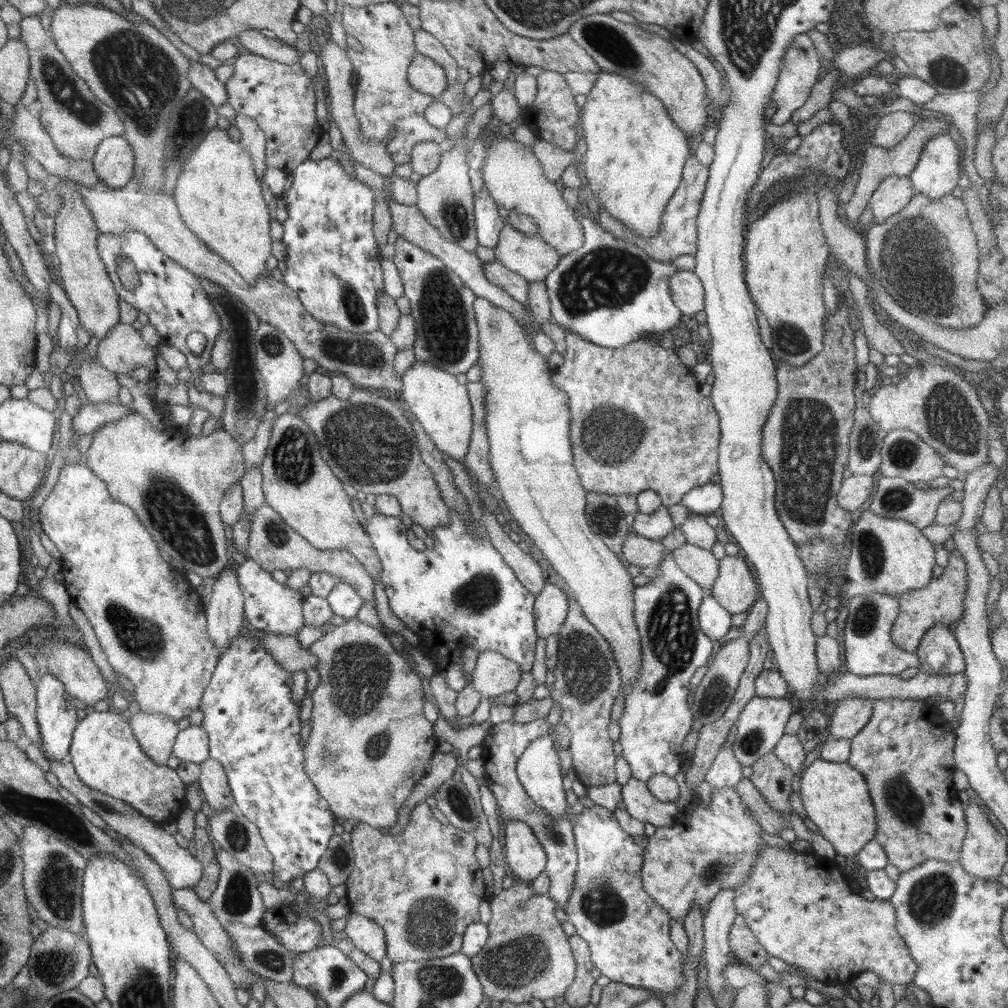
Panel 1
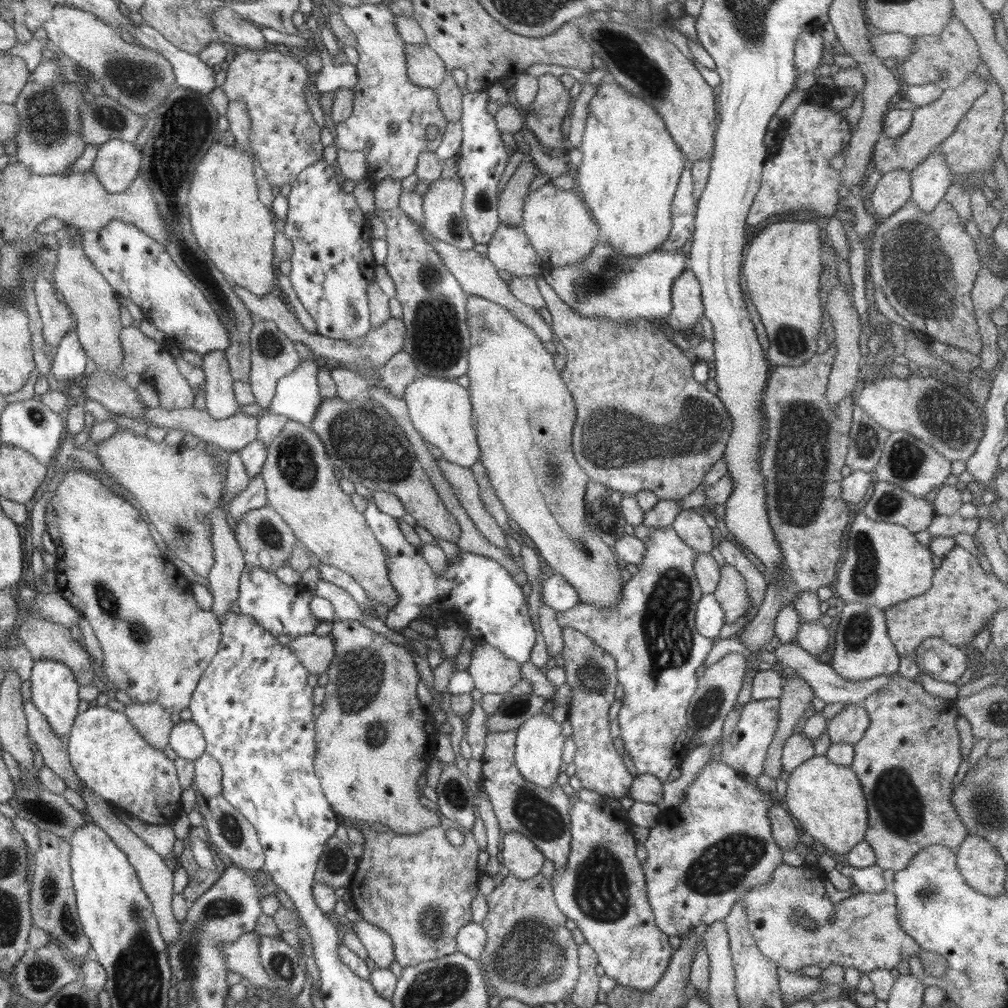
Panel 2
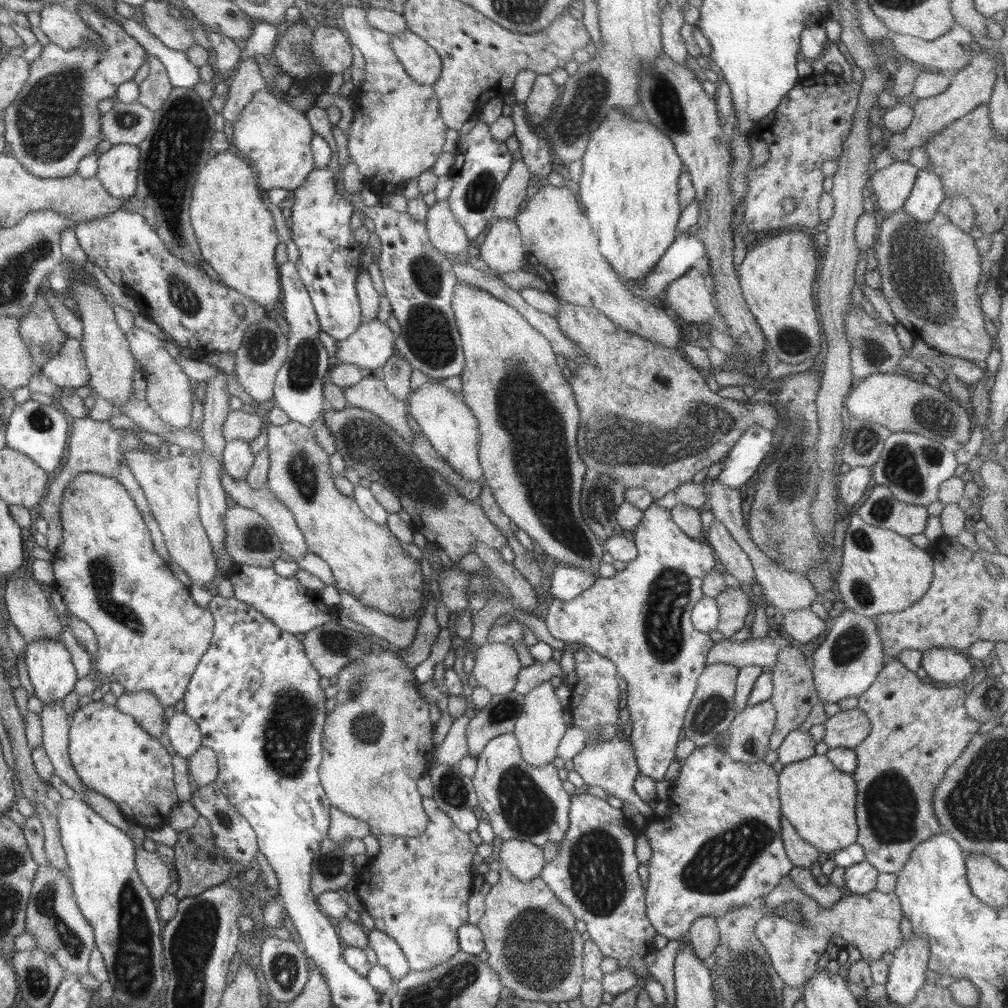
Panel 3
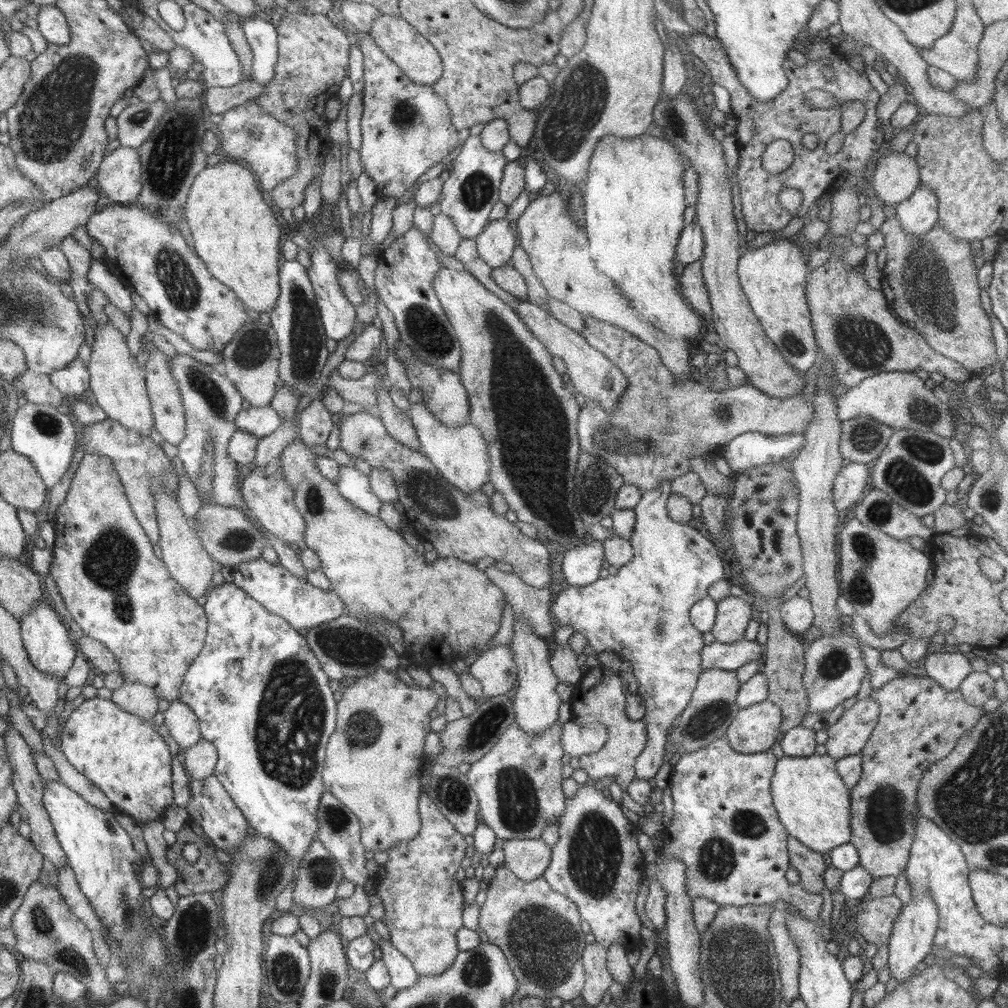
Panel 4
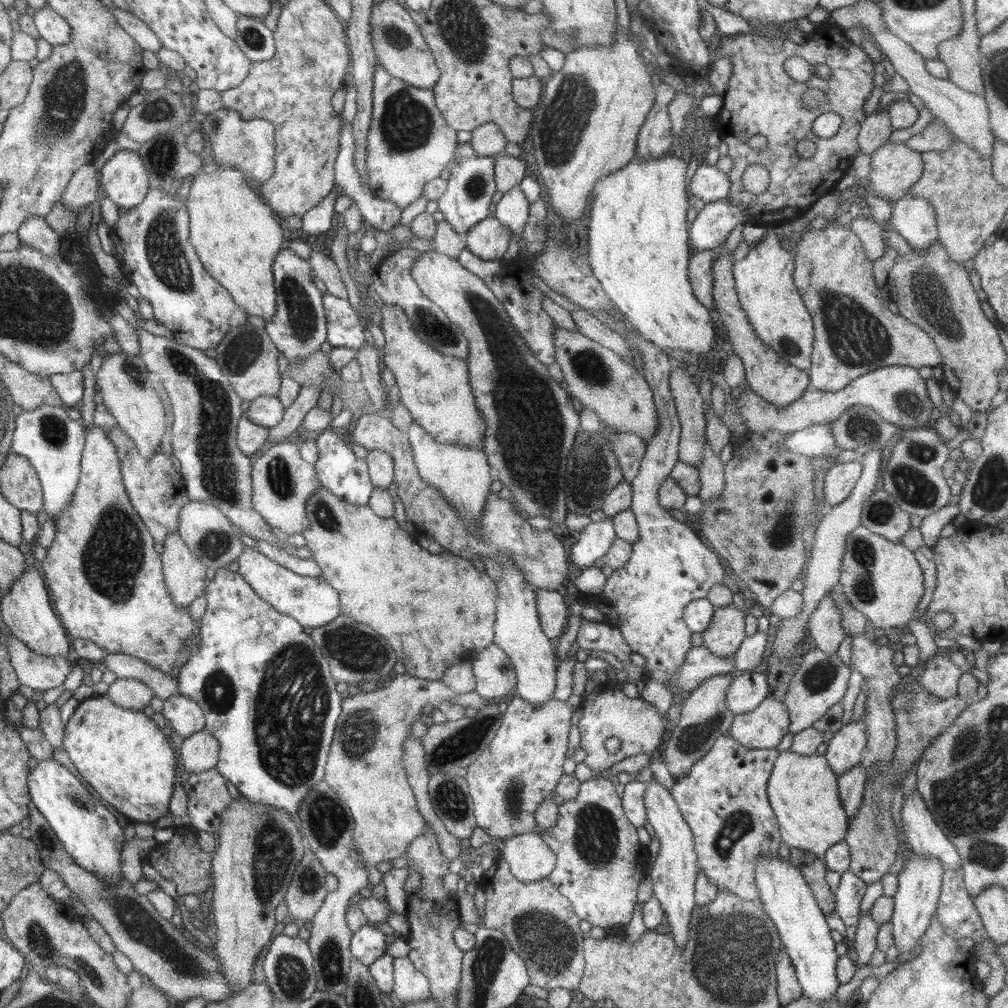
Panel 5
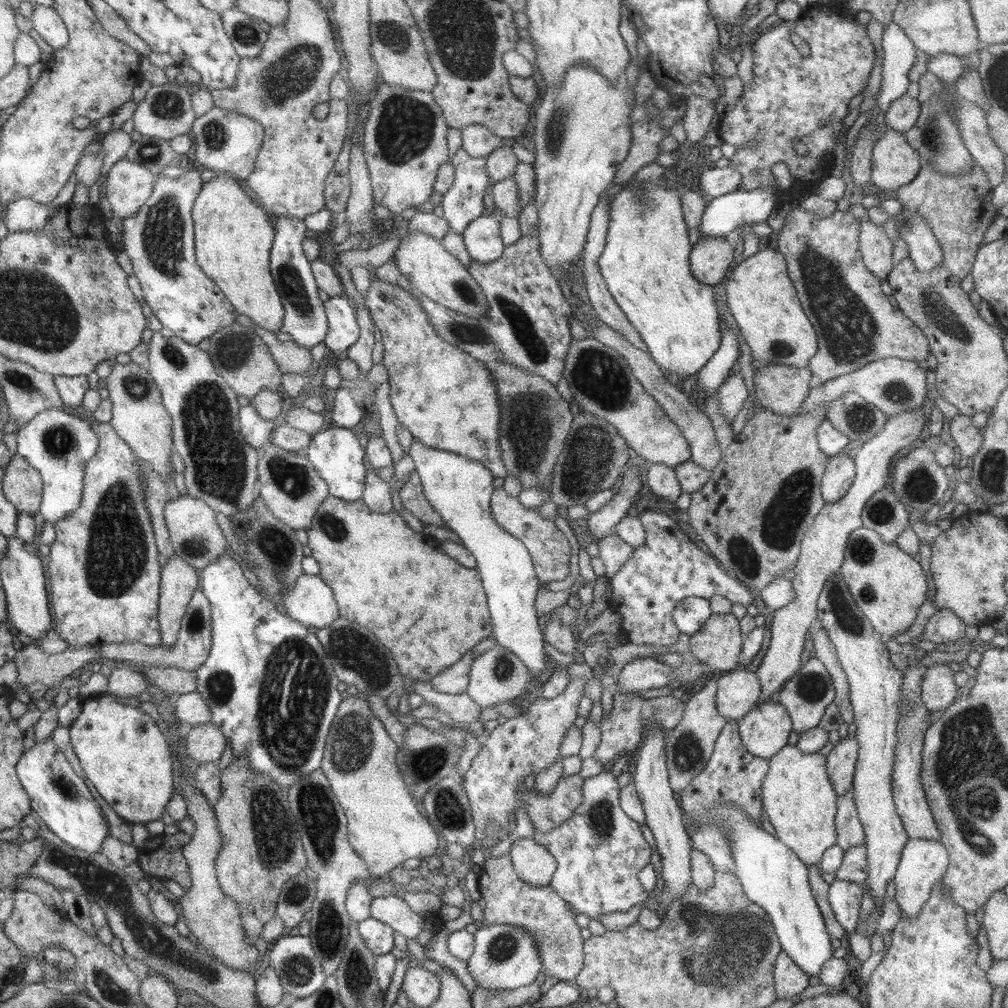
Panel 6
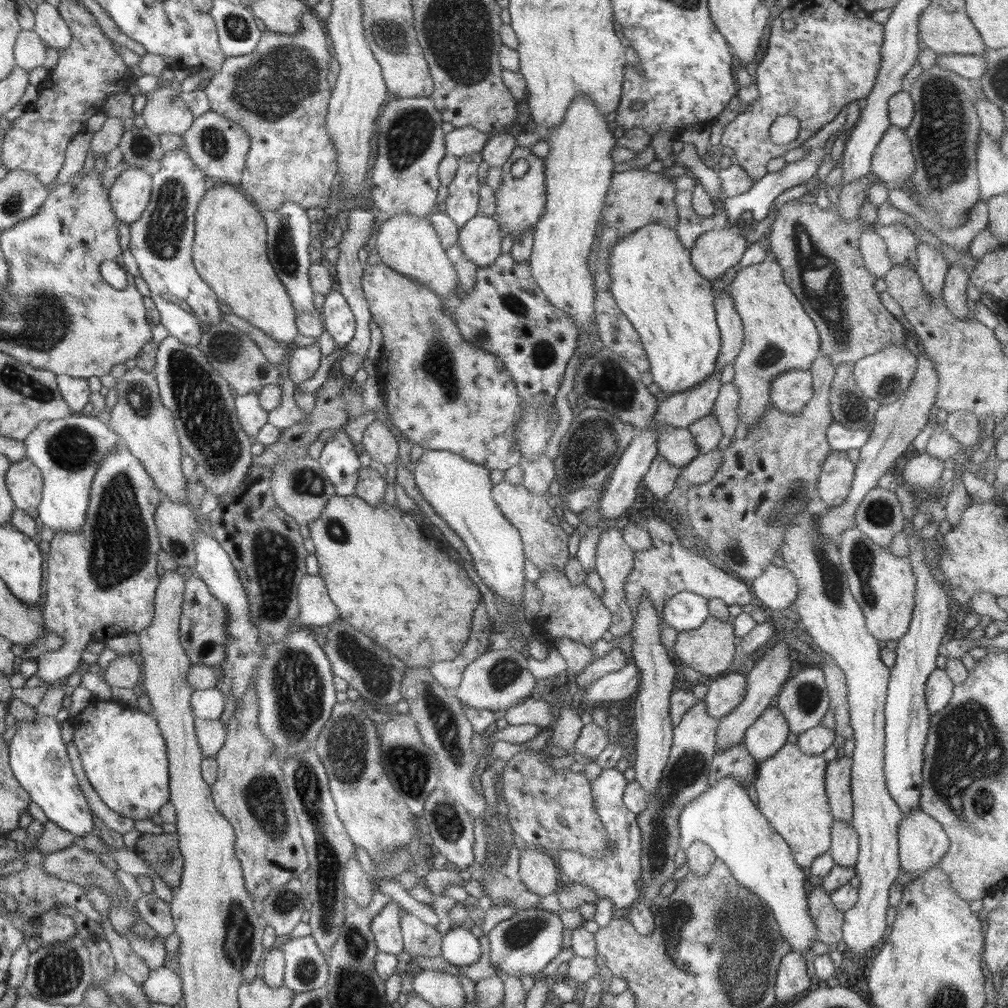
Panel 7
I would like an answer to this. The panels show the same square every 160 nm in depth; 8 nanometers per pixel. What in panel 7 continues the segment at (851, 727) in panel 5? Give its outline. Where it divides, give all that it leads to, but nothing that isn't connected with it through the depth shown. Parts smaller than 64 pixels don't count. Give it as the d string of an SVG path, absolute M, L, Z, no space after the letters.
M844 756L827 763L825 789L830 812L836 821L850 823L853 819L851 795L851 759Z

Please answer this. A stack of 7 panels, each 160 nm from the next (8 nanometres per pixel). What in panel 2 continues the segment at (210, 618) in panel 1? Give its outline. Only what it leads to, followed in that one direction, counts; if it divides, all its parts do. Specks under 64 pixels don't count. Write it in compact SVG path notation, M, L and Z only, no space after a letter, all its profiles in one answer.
M218 503L218 507L212 510L210 515L214 567L210 570L205 583L213 596L211 611L217 616L219 622L222 623L226 618L227 612L231 611L230 604L239 597L240 575L242 575L242 570L245 566L245 557L235 539L235 534L232 533L232 530L226 521L224 506L222 506L221 503Z

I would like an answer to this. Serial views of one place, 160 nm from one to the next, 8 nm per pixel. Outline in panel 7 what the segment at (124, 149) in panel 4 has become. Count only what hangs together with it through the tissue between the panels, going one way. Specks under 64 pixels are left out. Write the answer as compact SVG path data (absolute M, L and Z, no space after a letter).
M127 169L115 178L109 201L118 220L130 224L142 216L151 197L152 177L144 169Z

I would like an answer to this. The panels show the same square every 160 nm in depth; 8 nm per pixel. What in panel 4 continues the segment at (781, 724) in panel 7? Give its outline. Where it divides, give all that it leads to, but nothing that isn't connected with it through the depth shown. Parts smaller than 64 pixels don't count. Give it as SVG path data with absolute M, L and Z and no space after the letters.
M768 699L738 710L727 728L729 745L742 754L754 754L771 748L780 738L780 707Z

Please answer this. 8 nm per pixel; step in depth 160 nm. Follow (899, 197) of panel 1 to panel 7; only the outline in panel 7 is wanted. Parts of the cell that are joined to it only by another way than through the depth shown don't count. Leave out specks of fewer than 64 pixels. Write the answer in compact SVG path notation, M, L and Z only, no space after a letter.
M891 124L873 152L871 172L882 183L901 183L911 178L915 168L911 142L905 129Z

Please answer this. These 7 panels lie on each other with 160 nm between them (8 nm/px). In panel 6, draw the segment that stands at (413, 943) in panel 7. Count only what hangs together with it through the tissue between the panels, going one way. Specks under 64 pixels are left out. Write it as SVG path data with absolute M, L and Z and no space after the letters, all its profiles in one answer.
M399 895L373 898L370 917L390 926L408 940L418 940L426 918L418 916Z

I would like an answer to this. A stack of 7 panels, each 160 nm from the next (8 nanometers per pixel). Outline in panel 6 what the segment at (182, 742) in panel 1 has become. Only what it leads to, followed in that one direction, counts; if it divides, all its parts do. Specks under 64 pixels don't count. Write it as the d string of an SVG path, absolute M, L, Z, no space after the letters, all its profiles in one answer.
M198 691L175 696L174 704L179 724L186 729L206 724L212 718L212 713Z

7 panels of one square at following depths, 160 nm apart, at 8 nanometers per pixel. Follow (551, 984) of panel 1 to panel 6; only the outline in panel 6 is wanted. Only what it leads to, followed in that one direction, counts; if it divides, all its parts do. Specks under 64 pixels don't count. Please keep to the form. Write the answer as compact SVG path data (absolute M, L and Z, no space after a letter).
M511 856L490 857L481 861L478 874L478 890L484 899L484 920L487 925L511 925L524 929L536 941L540 951L543 973L562 983L574 983L583 968L583 942L580 927L566 906L567 902L558 896L551 885L532 886L524 882L514 870Z

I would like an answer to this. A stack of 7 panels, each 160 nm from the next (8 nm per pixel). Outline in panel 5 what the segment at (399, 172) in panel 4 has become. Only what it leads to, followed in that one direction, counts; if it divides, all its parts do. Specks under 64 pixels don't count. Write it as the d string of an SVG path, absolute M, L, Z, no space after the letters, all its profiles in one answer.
M380 63L376 65L373 76L373 113L367 134L366 158L371 193L377 200L389 200L403 209L422 196L427 182L438 178L442 170L448 168L449 162L456 156L459 144L456 141L457 130L448 126L441 115L432 89L409 86L398 79L389 75Z

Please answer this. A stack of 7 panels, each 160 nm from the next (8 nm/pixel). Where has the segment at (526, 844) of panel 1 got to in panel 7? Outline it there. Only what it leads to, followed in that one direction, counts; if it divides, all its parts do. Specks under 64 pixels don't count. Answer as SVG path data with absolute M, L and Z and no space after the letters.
M526 848L519 856L519 875L525 887L541 897L555 892L558 886L558 866L551 853Z

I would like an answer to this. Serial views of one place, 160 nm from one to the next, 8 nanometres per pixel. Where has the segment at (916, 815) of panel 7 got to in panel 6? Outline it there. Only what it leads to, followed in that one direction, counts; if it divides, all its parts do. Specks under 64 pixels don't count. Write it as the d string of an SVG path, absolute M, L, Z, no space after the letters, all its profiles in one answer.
M909 838L904 845L897 871L893 881L895 882L895 901L902 911L902 917L916 919L920 910L928 900L932 887L943 880L949 865L949 854L940 840L928 840L927 838Z

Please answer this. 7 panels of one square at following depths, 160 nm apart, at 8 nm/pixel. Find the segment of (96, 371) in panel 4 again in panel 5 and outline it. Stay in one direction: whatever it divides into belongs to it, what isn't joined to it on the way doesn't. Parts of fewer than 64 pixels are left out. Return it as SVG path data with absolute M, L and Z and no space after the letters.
M124 352L108 355L108 358L102 361L100 371L95 374L95 377L100 386L103 403L117 420L118 428L124 430L124 434L133 441L142 458L152 458L160 450L163 440L167 439L169 417L154 388L132 388L132 386L146 386L146 380L144 384L140 384L138 378L134 378L128 372L122 372L126 370L128 364L126 357L127 354Z

